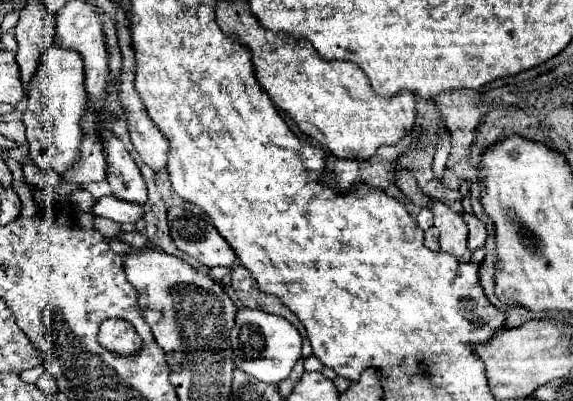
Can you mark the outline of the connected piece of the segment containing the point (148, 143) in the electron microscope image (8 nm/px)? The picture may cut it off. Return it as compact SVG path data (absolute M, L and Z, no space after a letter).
M118 28L118 46L122 48L122 56L124 56L124 62L122 62L122 76L120 76L120 100L122 104L126 106L126 112L128 112L128 130L130 130L130 138L132 138L132 144L134 148L138 150L140 158L156 172L156 170L166 170L168 166L168 140L164 138L164 134L160 134L160 130L152 124L152 120L148 118L146 110L144 110L144 104L140 102L136 90L134 90L134 52L132 52L132 44L130 44L130 34L128 34L128 28Z

